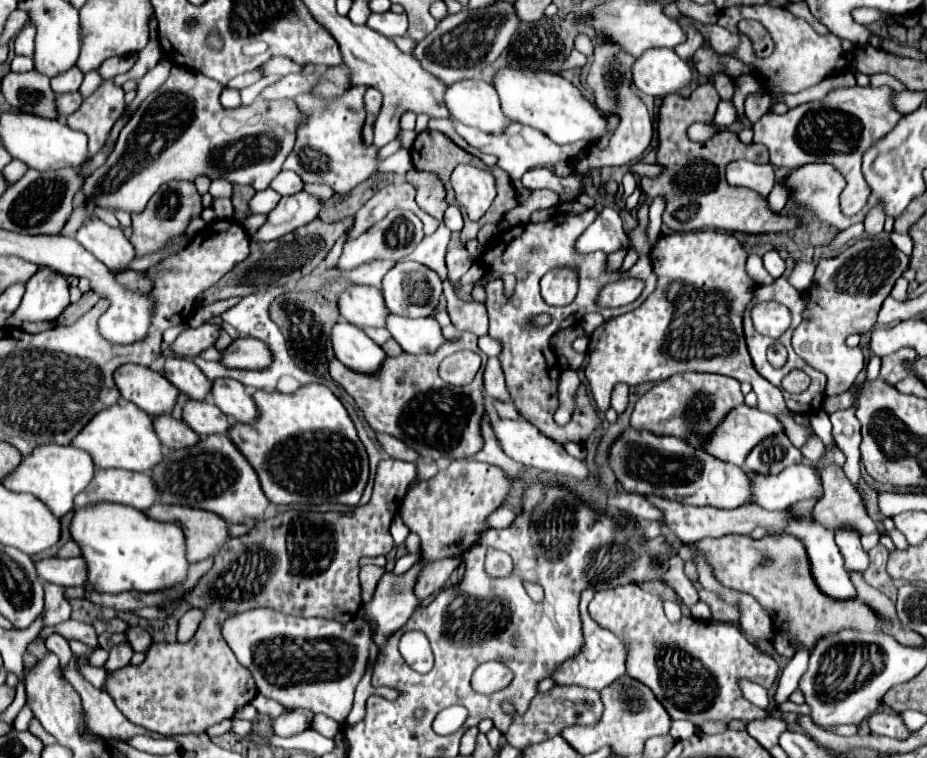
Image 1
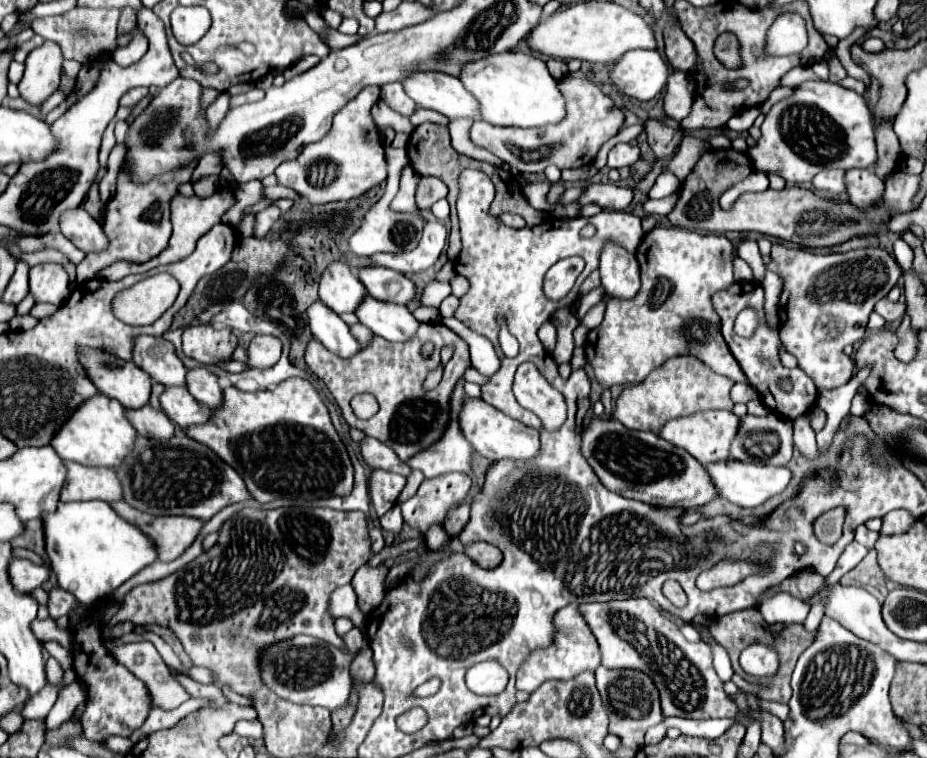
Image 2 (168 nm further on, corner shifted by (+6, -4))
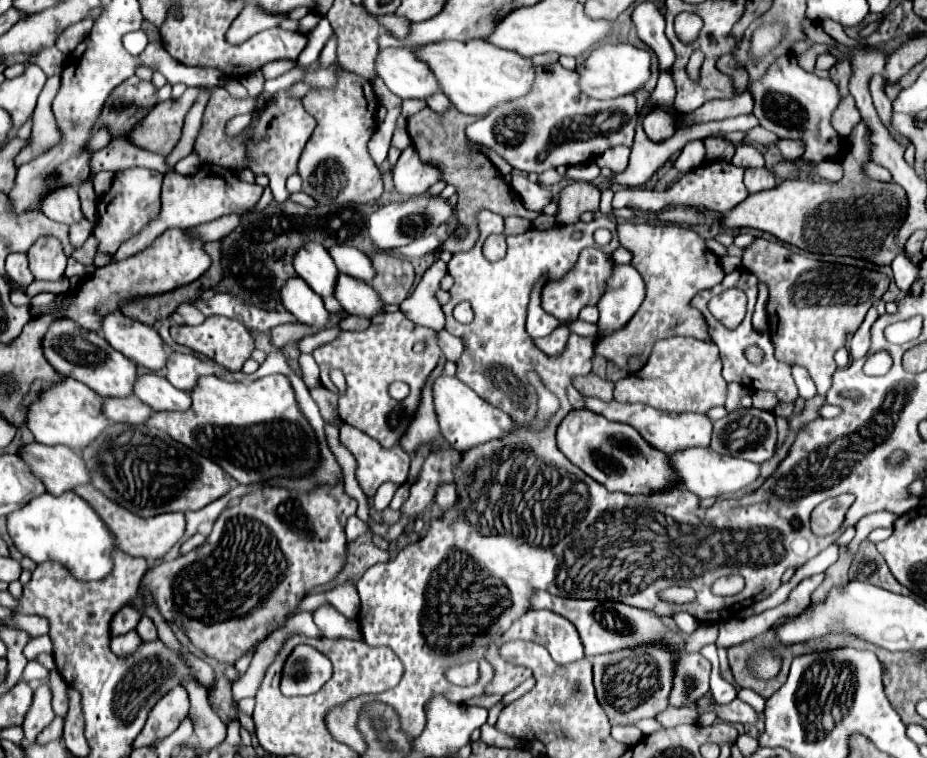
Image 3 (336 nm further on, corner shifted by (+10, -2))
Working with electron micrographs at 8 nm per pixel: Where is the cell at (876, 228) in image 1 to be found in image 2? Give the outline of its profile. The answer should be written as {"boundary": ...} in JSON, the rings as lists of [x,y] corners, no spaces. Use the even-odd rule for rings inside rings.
{"boundary":[[[867,168],[845,172],[845,186],[849,200],[859,208],[873,206],[877,200],[883,198],[883,190],[885,190],[883,180],[879,180]]]}

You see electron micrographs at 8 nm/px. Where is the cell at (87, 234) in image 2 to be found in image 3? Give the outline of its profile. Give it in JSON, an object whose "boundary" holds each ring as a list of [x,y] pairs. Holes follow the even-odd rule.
{"boundary":[[[59,188],[57,192],[51,192],[43,200],[41,210],[51,220],[63,222],[69,226],[77,220],[83,220],[83,212],[81,212],[81,204],[75,188]]]}

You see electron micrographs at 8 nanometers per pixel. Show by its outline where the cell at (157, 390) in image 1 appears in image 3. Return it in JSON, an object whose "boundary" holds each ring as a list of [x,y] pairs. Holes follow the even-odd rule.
{"boundary":[[[55,320],[43,340],[43,350],[49,364],[57,372],[87,384],[103,398],[123,398],[133,394],[133,386],[137,380],[137,366],[121,352],[111,348],[111,344],[103,340],[101,332],[89,332],[79,324],[75,324],[73,320]]]}

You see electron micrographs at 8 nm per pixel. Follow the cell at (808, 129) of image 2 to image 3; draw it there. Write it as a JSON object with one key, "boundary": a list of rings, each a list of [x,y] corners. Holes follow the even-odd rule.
{"boundary":[[[795,54],[781,56],[767,74],[749,86],[749,92],[755,98],[753,114],[759,120],[759,126],[773,132],[781,140],[801,140],[805,152],[801,160],[815,166],[823,160],[837,160],[847,152],[847,140],[833,128],[831,118],[839,106],[841,94],[833,80],[817,78],[811,72],[805,72],[797,66]]]}

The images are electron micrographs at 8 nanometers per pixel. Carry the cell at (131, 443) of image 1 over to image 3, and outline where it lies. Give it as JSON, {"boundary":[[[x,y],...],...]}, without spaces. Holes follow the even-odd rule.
{"boundary":[[[67,378],[47,392],[39,396],[35,404],[31,404],[31,414],[27,428],[33,432],[35,440],[45,446],[69,446],[75,452],[81,452],[81,448],[87,448],[87,444],[93,444],[103,430],[109,426],[109,420],[103,416],[101,410],[101,396],[87,388],[85,384]]]}

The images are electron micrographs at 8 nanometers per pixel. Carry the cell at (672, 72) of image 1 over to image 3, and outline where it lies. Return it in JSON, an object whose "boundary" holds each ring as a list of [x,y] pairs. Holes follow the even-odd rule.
{"boundary":[[[601,44],[597,46],[577,68],[581,74],[581,88],[587,96],[597,100],[609,100],[625,94],[635,94],[651,78],[651,54],[631,44]]]}

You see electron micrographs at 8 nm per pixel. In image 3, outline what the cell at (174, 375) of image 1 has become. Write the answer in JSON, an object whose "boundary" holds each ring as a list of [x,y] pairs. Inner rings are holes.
{"boundary":[[[121,312],[103,318],[103,336],[115,350],[151,372],[161,372],[167,364],[167,352],[159,332]]]}

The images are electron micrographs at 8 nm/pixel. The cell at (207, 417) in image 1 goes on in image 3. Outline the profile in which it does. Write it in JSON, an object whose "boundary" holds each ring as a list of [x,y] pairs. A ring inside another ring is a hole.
{"boundary":[[[153,372],[137,378],[133,394],[155,412],[185,412],[185,408],[191,408],[191,396],[187,392],[177,390],[171,382]]]}

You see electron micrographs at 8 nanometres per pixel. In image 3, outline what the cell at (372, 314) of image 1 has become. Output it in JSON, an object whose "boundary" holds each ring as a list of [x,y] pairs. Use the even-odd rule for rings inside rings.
{"boundary":[[[317,242],[305,244],[295,256],[297,274],[311,286],[319,296],[335,294],[335,280],[339,278],[339,270],[331,260],[331,254]]]}

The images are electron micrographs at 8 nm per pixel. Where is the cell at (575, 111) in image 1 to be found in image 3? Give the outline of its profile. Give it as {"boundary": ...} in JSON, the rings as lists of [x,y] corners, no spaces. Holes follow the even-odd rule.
{"boundary":[[[487,40],[427,44],[427,48],[421,48],[415,54],[433,70],[443,94],[449,96],[455,108],[469,116],[487,116],[499,104],[527,96],[535,82],[535,66],[531,58],[497,48]]]}

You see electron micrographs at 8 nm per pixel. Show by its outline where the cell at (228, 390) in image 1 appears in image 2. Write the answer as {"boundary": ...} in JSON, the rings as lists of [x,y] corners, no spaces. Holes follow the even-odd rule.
{"boundary":[[[205,366],[189,368],[185,382],[187,382],[189,394],[191,394],[197,402],[209,406],[211,410],[215,410],[215,408],[221,404],[221,400],[223,400],[223,390],[221,390],[221,386],[219,386],[219,382],[217,382],[217,376],[215,376],[213,372],[209,372]]]}

